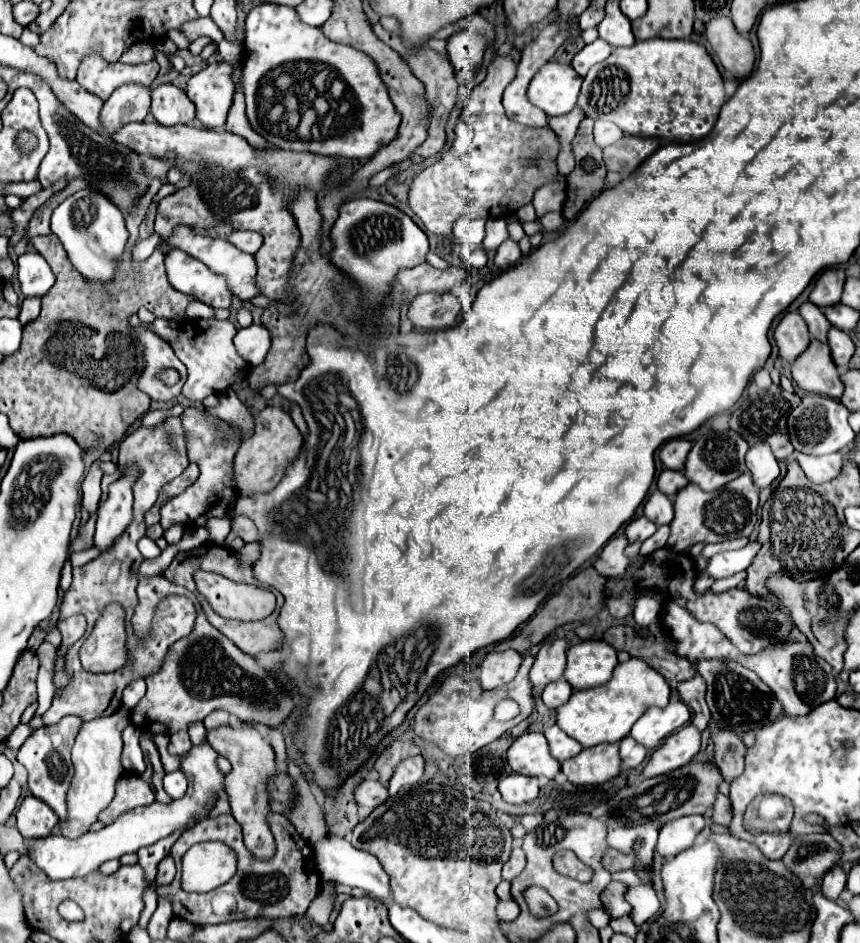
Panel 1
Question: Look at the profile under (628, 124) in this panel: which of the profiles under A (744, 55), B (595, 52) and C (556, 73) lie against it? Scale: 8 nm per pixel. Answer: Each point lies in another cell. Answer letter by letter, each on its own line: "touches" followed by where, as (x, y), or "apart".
A: touches (715, 59)
B: touches (598, 63)
C: touches (579, 91)

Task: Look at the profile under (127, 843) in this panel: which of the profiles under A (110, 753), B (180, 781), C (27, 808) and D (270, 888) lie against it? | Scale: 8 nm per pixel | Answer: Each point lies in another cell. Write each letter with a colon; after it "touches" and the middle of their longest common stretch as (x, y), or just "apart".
A: touches (74, 838)
B: touches (187, 784)
C: touches (38, 837)
D: touches (195, 823)

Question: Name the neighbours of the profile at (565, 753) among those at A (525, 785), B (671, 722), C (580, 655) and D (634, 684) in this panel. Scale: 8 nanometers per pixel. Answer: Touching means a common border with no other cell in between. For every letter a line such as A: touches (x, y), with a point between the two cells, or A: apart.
A: apart
B: apart
C: apart
D: touches (568, 734)

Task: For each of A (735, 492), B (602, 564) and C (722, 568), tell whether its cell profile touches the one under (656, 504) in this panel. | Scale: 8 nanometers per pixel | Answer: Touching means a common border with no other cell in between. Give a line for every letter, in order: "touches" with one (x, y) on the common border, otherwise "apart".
A: touches (674, 511)
B: apart
C: apart

